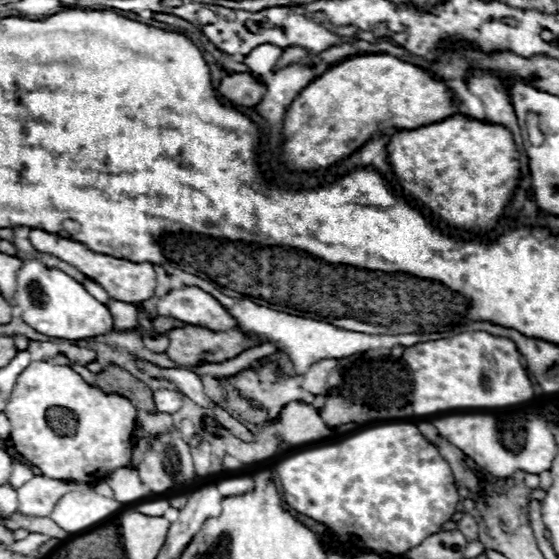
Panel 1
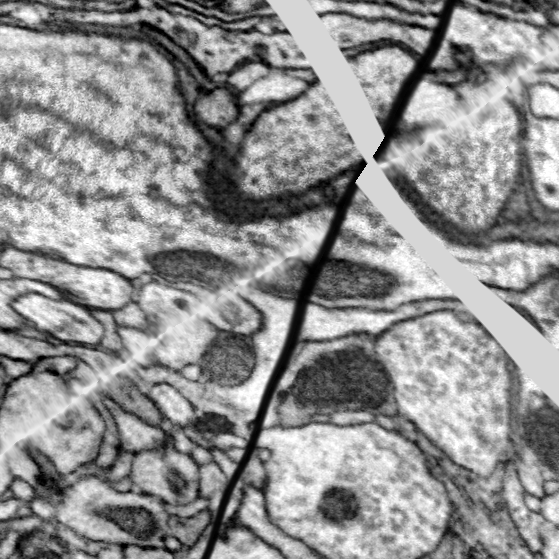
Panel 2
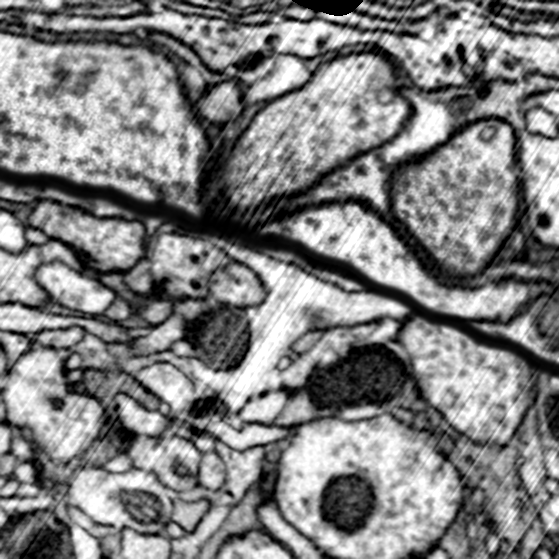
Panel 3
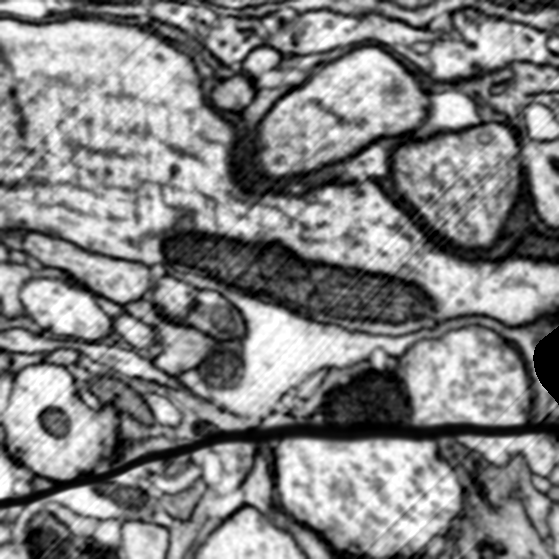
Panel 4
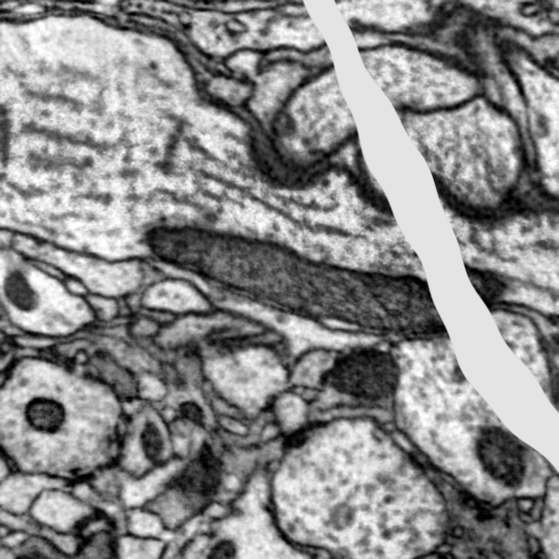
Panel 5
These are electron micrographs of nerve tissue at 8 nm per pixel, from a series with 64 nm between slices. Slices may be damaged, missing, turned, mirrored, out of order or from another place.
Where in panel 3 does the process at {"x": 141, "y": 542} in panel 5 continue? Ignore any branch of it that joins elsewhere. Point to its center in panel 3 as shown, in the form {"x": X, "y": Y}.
{"x": 152, "y": 553}

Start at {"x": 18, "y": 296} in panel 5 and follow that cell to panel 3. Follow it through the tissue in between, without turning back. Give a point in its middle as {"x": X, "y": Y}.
{"x": 68, "y": 289}

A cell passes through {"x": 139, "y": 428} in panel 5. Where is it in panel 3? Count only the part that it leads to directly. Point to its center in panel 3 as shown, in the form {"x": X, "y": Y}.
{"x": 177, "y": 462}

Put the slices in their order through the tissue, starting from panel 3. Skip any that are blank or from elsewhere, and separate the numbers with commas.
3, 2, 4, 1, 5

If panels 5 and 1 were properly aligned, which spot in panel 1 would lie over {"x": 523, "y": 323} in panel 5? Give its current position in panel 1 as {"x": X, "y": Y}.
{"x": 506, "y": 351}

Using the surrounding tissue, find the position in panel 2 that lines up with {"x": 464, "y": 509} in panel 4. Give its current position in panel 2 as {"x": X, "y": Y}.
{"x": 455, "y": 524}

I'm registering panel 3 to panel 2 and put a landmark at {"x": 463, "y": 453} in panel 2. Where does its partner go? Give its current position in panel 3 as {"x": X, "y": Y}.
{"x": 482, "y": 435}

